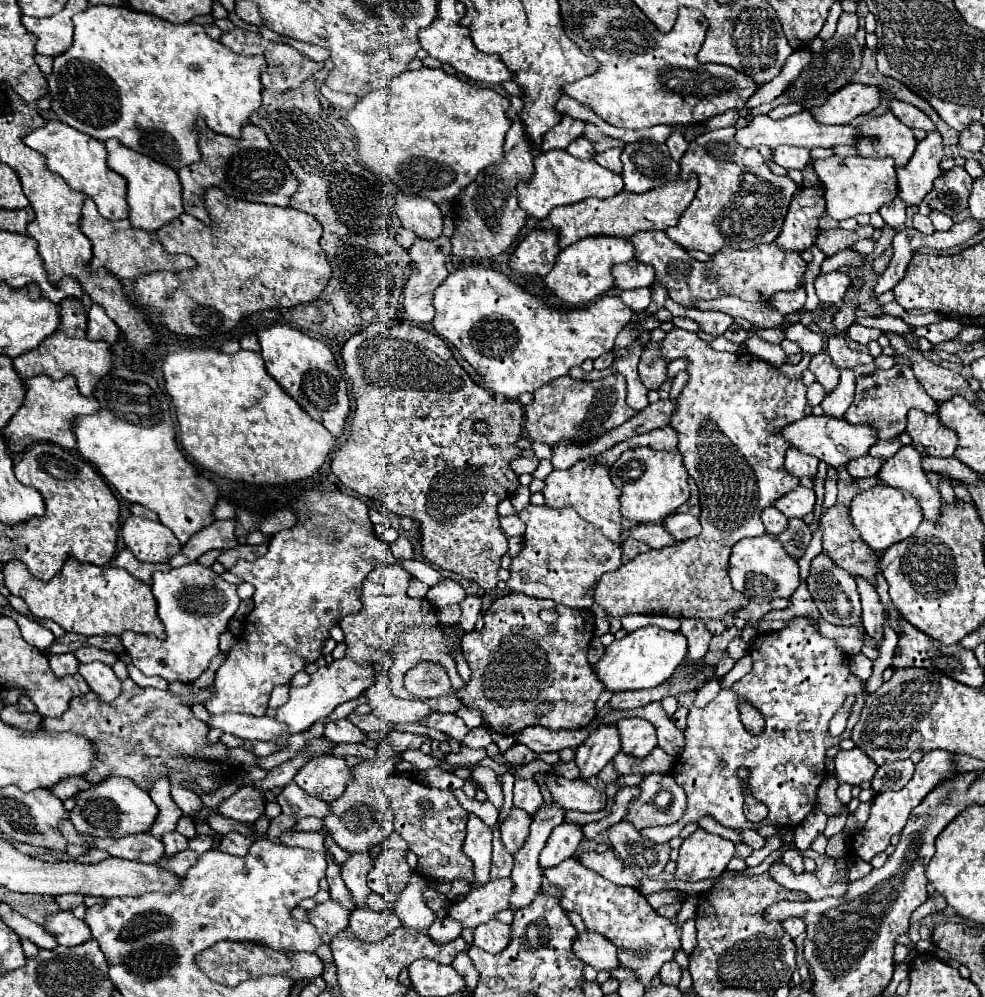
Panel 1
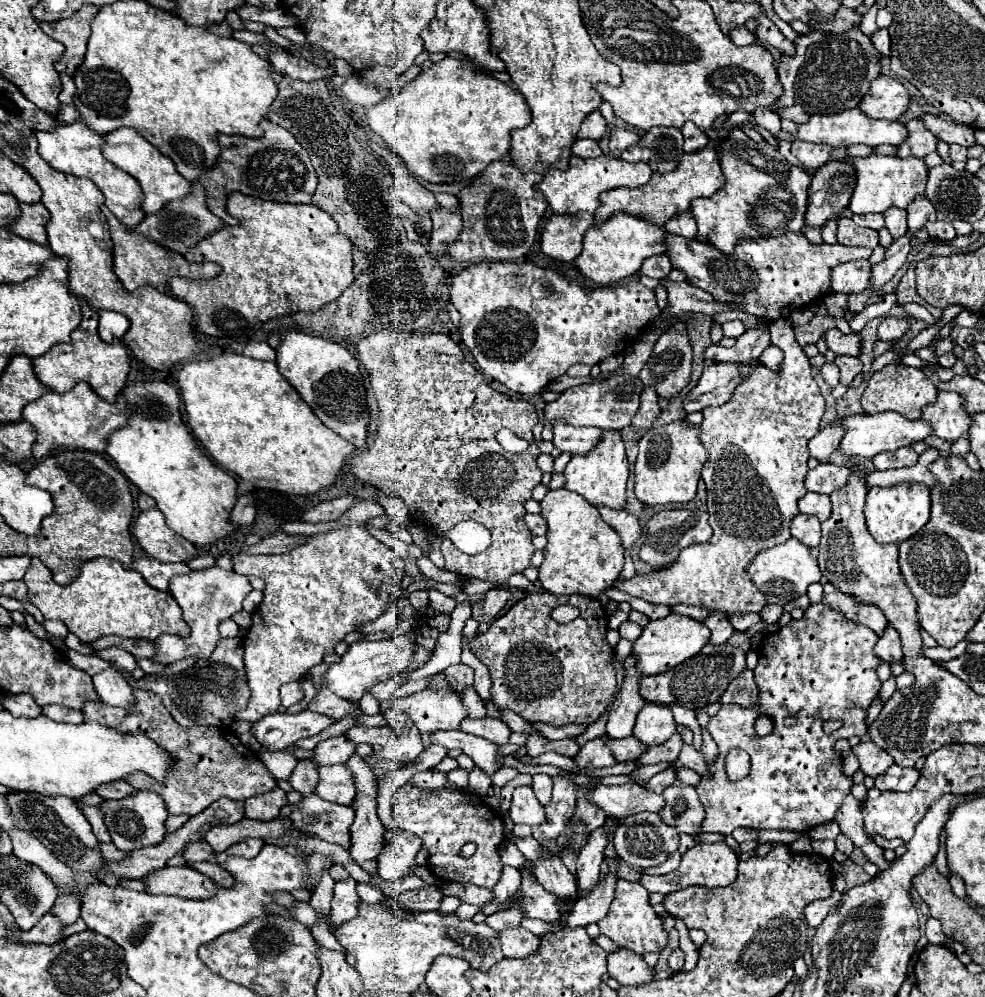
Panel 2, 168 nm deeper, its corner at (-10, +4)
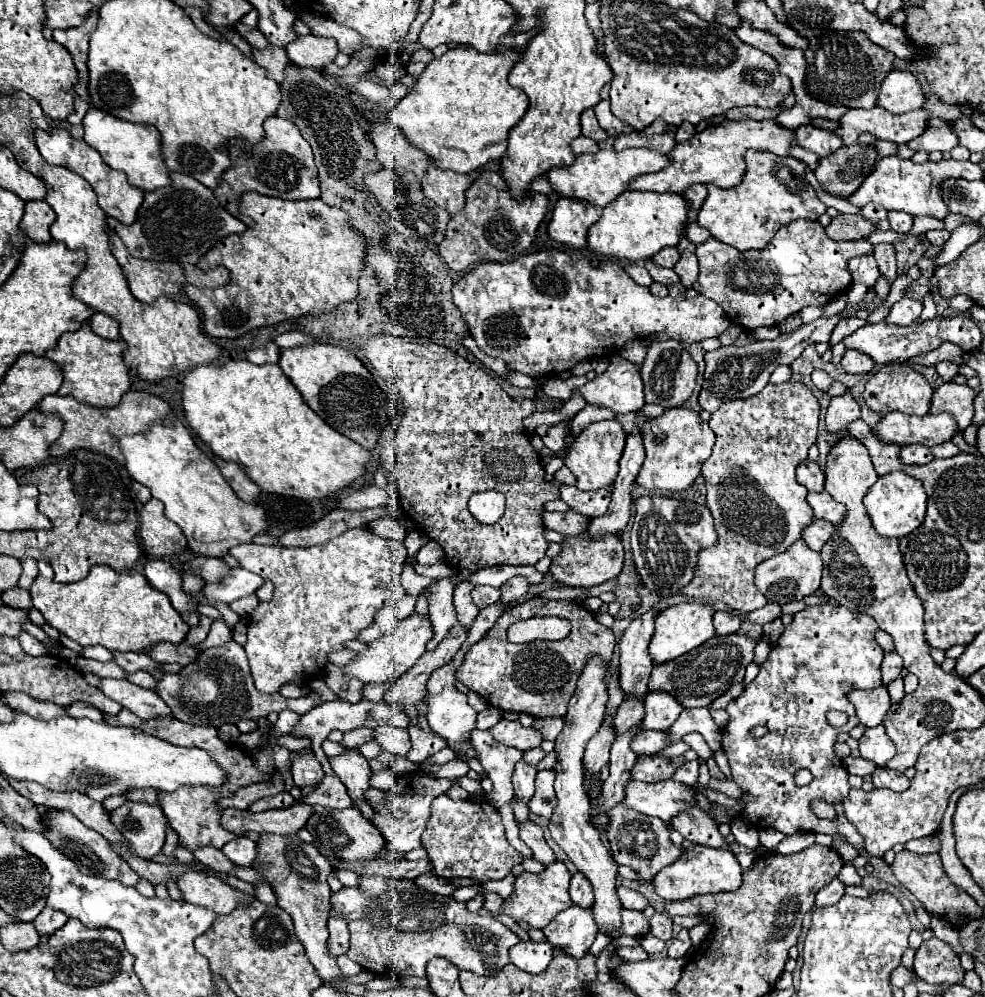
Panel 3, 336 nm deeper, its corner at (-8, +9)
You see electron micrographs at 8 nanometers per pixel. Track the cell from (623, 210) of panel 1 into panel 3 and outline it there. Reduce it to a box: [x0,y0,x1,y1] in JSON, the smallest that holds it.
[630,119,796,193]

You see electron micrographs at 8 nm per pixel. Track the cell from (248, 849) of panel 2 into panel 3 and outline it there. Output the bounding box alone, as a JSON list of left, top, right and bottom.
[222,837,256,867]

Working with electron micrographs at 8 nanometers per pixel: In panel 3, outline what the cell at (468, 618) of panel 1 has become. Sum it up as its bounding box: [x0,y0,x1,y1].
[502,577,530,603]

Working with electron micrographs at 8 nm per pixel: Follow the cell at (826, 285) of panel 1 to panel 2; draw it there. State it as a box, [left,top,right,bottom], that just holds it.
[832,260,870,294]

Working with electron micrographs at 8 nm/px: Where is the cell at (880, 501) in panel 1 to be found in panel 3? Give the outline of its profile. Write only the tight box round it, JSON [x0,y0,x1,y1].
[864,471,926,539]

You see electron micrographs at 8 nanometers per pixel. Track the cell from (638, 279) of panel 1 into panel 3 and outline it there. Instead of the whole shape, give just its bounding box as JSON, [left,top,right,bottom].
[654,247,680,267]

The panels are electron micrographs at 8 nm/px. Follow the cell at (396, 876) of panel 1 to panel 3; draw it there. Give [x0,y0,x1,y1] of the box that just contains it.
[372,771,480,853]

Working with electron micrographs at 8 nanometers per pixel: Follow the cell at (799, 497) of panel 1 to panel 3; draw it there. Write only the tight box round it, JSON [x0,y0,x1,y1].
[808,491,846,525]

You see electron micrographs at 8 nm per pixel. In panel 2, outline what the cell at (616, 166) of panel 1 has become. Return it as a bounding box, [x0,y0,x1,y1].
[610,128,640,158]

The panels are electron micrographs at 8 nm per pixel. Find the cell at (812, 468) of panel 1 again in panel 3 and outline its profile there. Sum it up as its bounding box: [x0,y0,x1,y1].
[826,391,860,433]

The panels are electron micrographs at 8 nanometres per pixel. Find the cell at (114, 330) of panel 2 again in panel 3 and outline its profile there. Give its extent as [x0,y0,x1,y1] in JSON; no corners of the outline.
[88,313,120,339]

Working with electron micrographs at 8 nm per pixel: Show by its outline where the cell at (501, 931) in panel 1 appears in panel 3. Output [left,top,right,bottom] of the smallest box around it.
[510,941,554,975]

